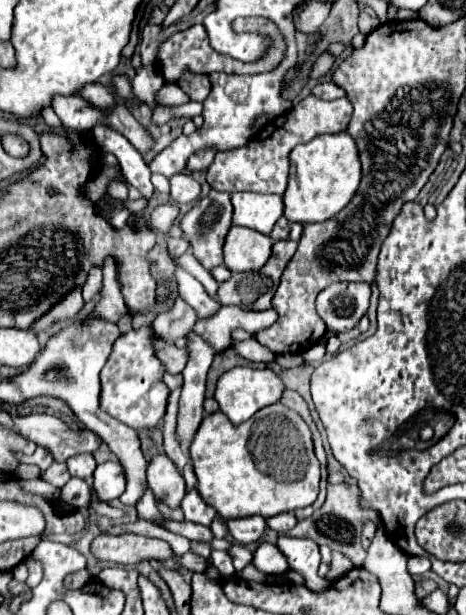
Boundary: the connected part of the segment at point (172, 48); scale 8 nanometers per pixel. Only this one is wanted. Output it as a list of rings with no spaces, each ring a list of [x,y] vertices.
[[[195,24],[183,32],[177,32],[173,34],[171,38],[167,38],[161,46],[159,46],[159,54],[157,54],[157,66],[159,70],[163,72],[163,78],[165,82],[177,82],[179,76],[183,74],[185,68],[189,68],[191,72],[199,72],[199,74],[211,74],[211,72],[233,72],[233,74],[257,74],[257,72],[267,72],[267,70],[273,70],[281,58],[283,58],[283,52],[285,52],[285,42],[279,34],[279,48],[271,48],[263,58],[259,58],[257,62],[237,62],[237,60],[231,60],[229,56],[223,56],[223,54],[217,54],[215,50],[211,50],[209,42],[207,42],[207,34],[203,30],[201,24]]]

